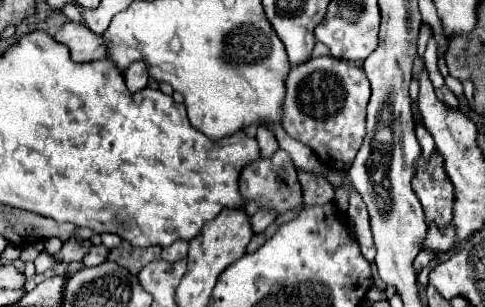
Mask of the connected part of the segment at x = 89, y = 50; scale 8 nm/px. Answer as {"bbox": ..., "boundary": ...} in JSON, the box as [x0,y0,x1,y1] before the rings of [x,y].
{"bbox":[56,23,108,61],"boundary":[[[66,23],[56,35],[56,41],[68,45],[74,61],[96,61],[104,59],[108,45],[104,43],[102,35],[90,31],[84,23]]]}

